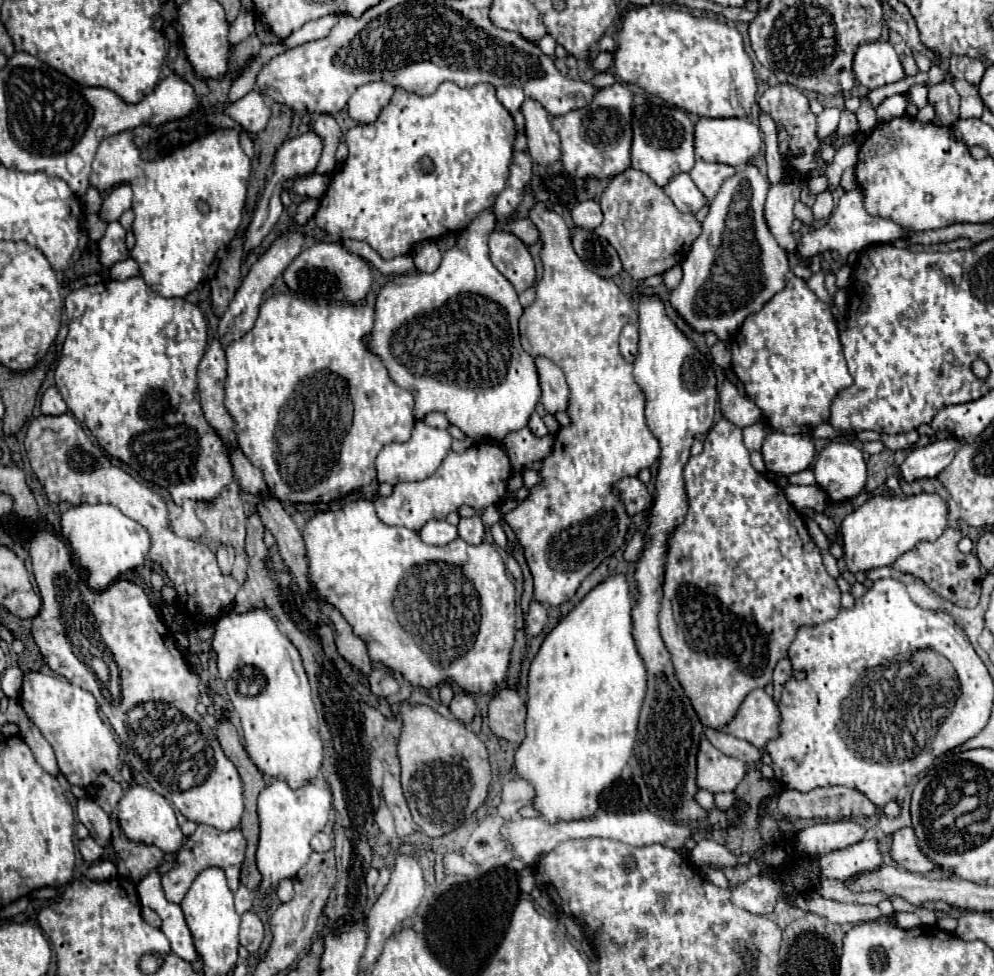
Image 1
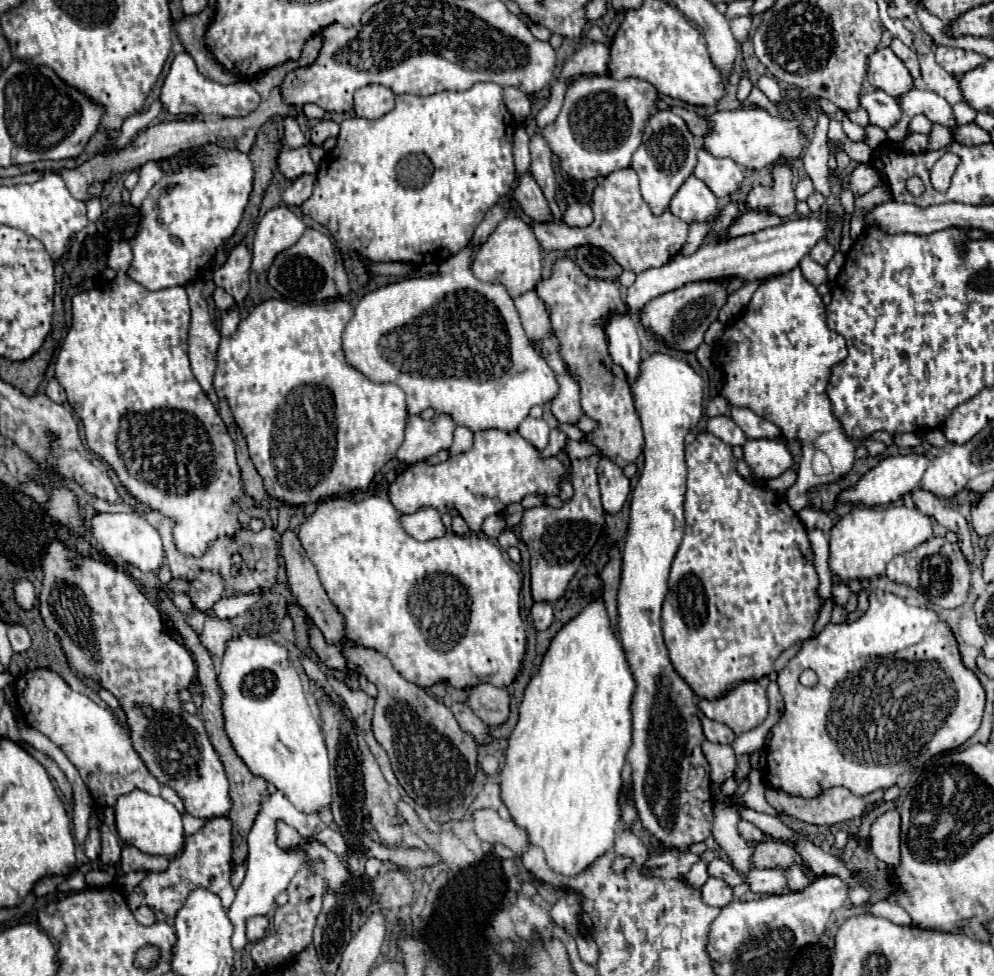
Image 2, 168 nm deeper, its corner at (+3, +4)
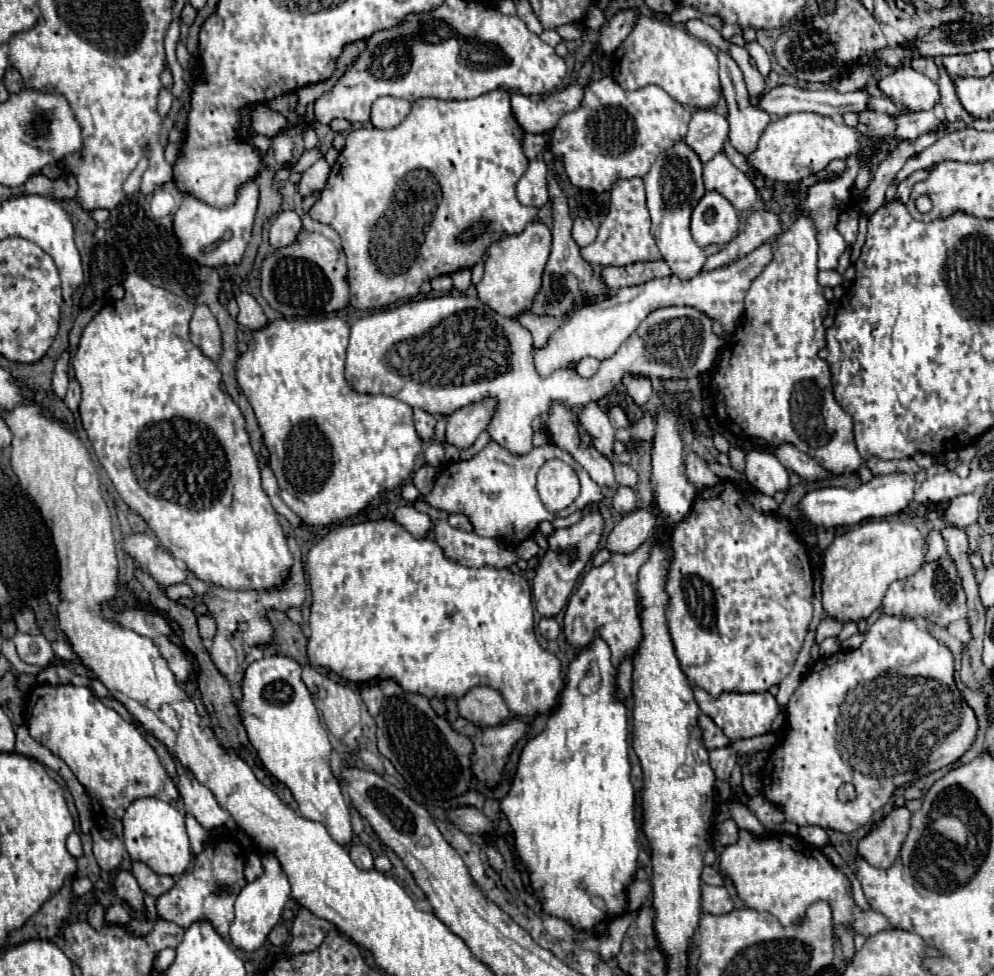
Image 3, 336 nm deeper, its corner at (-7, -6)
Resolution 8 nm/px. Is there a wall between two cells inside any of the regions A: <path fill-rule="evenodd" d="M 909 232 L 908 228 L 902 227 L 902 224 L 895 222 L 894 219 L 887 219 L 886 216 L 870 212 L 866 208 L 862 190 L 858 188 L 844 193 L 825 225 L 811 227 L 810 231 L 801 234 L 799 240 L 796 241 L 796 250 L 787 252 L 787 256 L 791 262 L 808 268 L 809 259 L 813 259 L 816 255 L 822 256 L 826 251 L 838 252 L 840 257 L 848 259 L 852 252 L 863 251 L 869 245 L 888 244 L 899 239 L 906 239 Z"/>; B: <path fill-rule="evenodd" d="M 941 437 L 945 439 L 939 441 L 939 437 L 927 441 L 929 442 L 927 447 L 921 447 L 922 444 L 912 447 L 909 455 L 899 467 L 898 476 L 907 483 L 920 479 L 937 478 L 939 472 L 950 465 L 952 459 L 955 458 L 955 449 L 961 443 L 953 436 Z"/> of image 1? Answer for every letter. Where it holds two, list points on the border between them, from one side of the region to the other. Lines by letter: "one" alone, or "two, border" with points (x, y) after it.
A: one
B: one

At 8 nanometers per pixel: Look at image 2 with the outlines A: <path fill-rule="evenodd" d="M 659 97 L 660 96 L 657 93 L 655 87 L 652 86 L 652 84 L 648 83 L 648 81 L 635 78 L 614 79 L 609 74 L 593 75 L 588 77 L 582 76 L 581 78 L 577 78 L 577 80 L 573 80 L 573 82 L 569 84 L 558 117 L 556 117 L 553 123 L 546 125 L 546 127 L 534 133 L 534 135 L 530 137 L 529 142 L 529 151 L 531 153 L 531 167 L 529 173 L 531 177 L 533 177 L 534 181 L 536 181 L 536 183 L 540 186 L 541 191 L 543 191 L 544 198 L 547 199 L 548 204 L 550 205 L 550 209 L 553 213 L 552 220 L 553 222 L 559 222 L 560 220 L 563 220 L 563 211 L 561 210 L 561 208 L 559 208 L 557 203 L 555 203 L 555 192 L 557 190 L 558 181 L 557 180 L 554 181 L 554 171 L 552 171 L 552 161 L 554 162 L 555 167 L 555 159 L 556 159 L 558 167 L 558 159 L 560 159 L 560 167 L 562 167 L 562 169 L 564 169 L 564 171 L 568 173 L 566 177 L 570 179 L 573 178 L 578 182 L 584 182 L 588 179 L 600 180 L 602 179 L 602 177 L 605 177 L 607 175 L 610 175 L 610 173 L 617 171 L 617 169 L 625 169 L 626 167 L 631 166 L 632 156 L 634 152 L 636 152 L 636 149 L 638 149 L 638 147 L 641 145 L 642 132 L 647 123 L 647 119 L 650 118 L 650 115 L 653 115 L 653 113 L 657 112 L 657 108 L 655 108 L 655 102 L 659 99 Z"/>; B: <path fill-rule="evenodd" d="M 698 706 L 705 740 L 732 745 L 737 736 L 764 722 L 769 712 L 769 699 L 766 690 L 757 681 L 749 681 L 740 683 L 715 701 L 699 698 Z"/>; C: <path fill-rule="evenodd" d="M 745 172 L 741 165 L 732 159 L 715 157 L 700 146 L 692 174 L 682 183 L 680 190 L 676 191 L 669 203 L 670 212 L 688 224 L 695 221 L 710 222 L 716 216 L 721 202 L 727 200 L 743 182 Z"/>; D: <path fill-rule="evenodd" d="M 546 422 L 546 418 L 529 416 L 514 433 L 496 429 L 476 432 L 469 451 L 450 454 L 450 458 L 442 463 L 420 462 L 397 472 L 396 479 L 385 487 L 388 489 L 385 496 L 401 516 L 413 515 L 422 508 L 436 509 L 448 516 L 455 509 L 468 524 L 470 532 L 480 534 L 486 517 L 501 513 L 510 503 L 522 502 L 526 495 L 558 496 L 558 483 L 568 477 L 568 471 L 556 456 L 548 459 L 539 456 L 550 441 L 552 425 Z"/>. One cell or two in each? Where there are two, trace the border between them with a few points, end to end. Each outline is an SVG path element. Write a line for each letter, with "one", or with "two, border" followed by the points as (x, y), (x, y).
A: two, border (540, 131), (547, 145), (554, 159)
B: two, border (700, 715), (702, 714), (722, 722), (736, 736)
C: two, border (691, 174), (699, 178), (720, 202)
D: two, border (516, 431), (527, 440), (538, 452)

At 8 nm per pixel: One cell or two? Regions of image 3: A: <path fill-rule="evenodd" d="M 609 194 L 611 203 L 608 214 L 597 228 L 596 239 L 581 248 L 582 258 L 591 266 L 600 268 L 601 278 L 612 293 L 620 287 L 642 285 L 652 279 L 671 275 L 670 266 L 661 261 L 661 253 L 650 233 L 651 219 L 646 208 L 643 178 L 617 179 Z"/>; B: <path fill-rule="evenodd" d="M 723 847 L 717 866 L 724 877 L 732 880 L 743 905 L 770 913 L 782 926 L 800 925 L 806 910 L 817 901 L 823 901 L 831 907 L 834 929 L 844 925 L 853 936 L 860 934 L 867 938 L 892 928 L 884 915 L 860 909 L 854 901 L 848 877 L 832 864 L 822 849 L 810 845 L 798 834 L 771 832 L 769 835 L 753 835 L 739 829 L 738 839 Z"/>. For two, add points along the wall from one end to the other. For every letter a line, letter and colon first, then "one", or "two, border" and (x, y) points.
A: two, border (660, 261), (639, 260), (630, 264), (608, 265), (600, 268)
B: one

